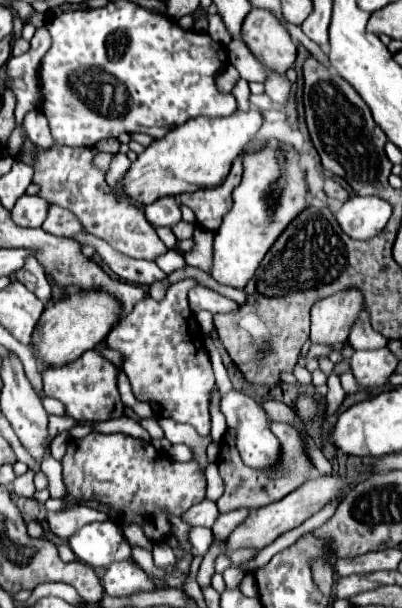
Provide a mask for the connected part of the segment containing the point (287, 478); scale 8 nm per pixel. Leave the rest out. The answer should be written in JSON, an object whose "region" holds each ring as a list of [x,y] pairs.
{"region":[[[270,423],[274,435],[280,439],[282,443],[282,469],[278,471],[278,477],[274,479],[268,479],[264,473],[260,471],[254,471],[250,467],[246,467],[238,455],[238,449],[234,445],[236,441],[236,433],[234,431],[226,431],[222,441],[220,441],[220,455],[218,455],[218,473],[220,477],[224,479],[224,495],[216,501],[218,505],[218,511],[220,513],[228,513],[228,511],[236,511],[236,509],[258,509],[258,507],[264,507],[264,505],[270,505],[270,503],[276,503],[278,499],[286,497],[288,493],[292,493],[294,489],[298,489],[304,481],[308,481],[314,473],[310,461],[308,461],[308,455],[306,455],[306,449],[304,449],[304,443],[300,439],[300,433],[292,427],[292,425],[282,425],[282,423]]]}

